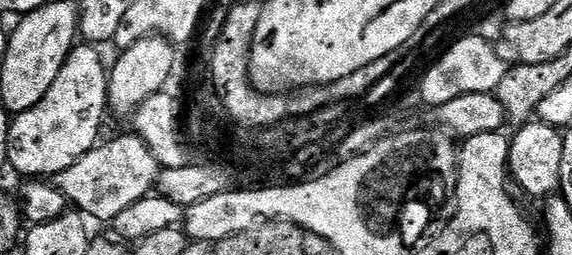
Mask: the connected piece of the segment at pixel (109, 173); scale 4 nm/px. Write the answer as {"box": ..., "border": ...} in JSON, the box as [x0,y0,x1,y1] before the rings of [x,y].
{"box":[57,136,161,222],"border":[[[130,136],[104,140],[81,155],[73,167],[65,167],[65,171],[57,175],[59,189],[80,214],[88,218],[91,216],[95,221],[114,222],[115,217],[125,211],[125,207],[133,207],[137,199],[148,196],[156,186],[161,172],[160,165],[155,162],[154,155],[139,136]]]}

